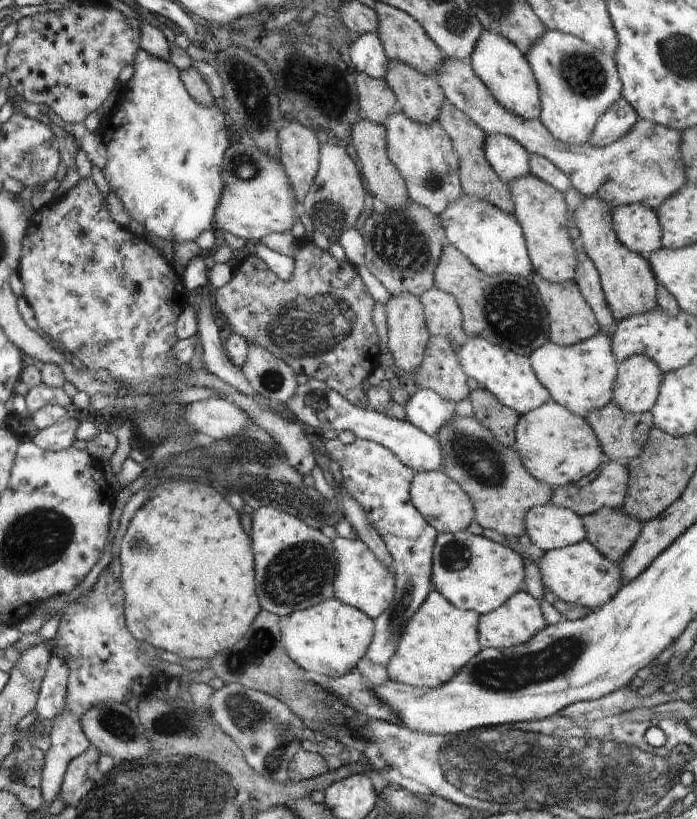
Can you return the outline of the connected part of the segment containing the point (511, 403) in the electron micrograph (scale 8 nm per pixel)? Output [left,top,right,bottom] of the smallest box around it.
[457,337,551,415]

